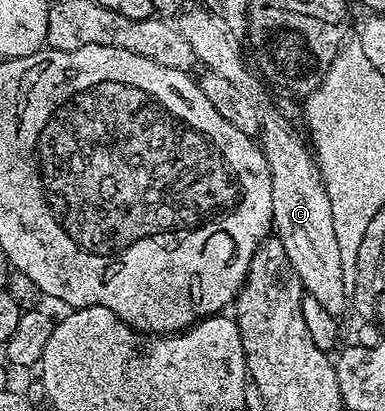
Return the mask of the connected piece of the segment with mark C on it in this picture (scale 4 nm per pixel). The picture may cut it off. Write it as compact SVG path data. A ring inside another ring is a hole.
M279 112L265 113L258 141L272 168L274 234L286 248L290 264L298 272L305 291L312 294L326 312L343 315L350 302L346 284L342 284L342 255L334 234L334 216L330 212L330 196L309 143L300 139L293 123Z

